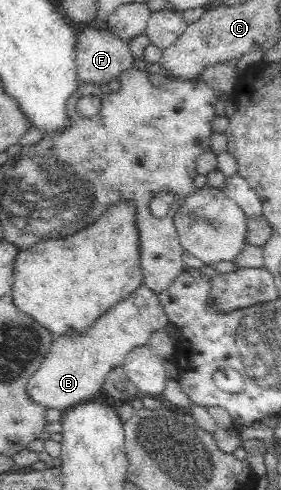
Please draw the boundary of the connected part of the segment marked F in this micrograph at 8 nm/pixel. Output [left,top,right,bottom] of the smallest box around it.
[76,25,137,87]

